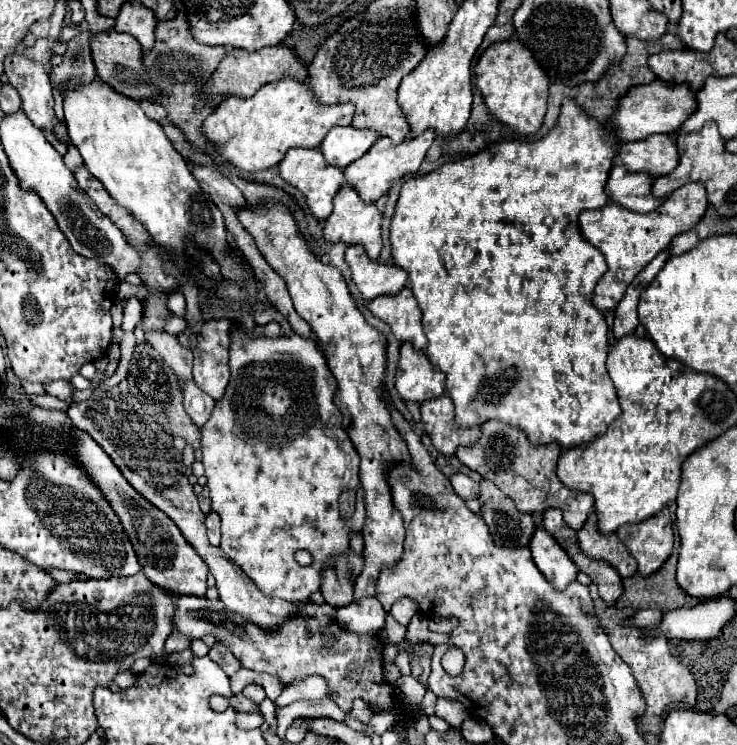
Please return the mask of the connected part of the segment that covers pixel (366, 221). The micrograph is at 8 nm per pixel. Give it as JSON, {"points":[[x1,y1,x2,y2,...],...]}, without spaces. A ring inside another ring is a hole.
{"points":[[345,181,333,199,333,213,327,217,323,233,329,243,339,243,339,241,343,241,347,245,361,243,365,247,369,259,377,259,381,253,381,247,383,247,381,221,383,221,383,213,379,211,379,207,375,203,361,201,359,193,355,189,351,189,351,185,347,185,347,181]]}

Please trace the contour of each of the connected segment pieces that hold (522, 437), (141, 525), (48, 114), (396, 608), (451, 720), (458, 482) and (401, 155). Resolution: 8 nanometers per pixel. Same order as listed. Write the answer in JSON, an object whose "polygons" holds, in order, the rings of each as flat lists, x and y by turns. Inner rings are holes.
{"polygons":[[[489,421,489,423,497,423,497,433,487,435,483,431,483,435,479,437,477,443,469,445,469,447,459,447,457,449,457,459,469,467,471,471,477,471,481,477,493,481,507,497,511,497,517,505,519,511,523,513,533,513,533,511,545,511,549,507,559,507,563,511,565,523,579,531,589,513,593,511,593,497,581,491,573,491,567,489,555,473,557,467,557,459,561,455,561,445,557,443,549,443,549,445,541,445,541,447,533,447,529,437,513,427,513,425,505,425,503,421]],[[83,431,75,433,77,441,73,445,73,451,77,453,77,459,81,465,87,469,87,473,93,477,95,485,103,491,103,495,109,499,111,507,119,515,125,533,129,535,133,549,137,553,137,559,143,567,143,573,155,583,161,585,163,589,169,589,179,595,195,595,195,597,205,597,207,591,207,567,205,561,193,551,193,547,185,541,185,537,179,533,177,525,161,513,157,507,153,507,145,497,141,497,121,475,121,471,115,467,115,463,109,459,109,455]],[[13,53,5,59,5,75,21,97,21,109,39,127,47,127,61,141,67,141,65,125,55,119,53,113,53,87,45,67,39,61,31,61,21,53]],[[401,599,401,601,397,601,395,605,393,605,393,609,391,609,391,615,395,617,395,621,399,621,401,625,409,625,409,621,411,621,411,617,417,613,417,607,415,607,415,603,411,601,411,599]],[[437,699,435,715,439,715,441,719,445,719,453,729,459,729,461,727,461,721,467,717,467,711,465,711,465,707,459,701]],[[455,473,451,475,451,485,455,489,455,493,467,501,467,499,477,499,479,497,479,483,475,483,473,479,469,479,463,473]],[[425,131,423,135,407,137,399,145,393,145,389,141,389,137,379,137,375,141,373,149,369,149,369,153,365,153,365,157,361,157,361,161,355,161,353,165,345,167,345,179,361,193,361,197,365,201,377,201,387,189,393,187,393,183,397,179,419,171,419,165,423,163,425,153,431,147,433,139,435,139,435,131]]]}

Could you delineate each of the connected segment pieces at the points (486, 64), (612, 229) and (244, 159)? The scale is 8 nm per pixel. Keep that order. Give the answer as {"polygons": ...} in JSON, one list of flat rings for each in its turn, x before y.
{"polygons":[[[507,39,491,43,475,65,475,83,485,97,485,105,489,113,509,125,511,129,519,131,521,135,533,135,545,117,547,111,547,93,549,93,549,77,537,65,537,59,521,41]],[[701,183,693,185,683,185,677,189,677,193,671,193,665,203,661,203,653,213,633,213,629,209,621,209,621,205,615,205,613,201,607,203,601,209,585,211,579,217,581,231,587,241,591,241,599,251,605,255,605,261,609,265,609,271,601,277,593,291,593,305,599,311,609,311,613,309,633,277,663,249,669,247,671,239,679,235,681,231,691,229,705,213,707,209,707,193]],[[275,81,265,87,261,87,253,97,241,99,237,95,231,95,223,99,223,103,207,117,203,125,203,133,215,143,215,147,241,171,261,171,269,169,281,163,285,153,293,147,319,147,325,135,335,125,351,125,353,117,353,105,341,103,341,105,325,105,313,97,313,89,309,89,307,81]]]}

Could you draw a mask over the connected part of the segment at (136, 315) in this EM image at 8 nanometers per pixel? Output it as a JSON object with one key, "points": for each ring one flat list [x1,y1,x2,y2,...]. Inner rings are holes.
{"points":[[127,299,127,301,125,301,125,309,123,309,123,325,121,325,121,329,123,329,125,333,133,331,135,325,139,323,141,315,143,315,141,301,139,301,139,299]]}

